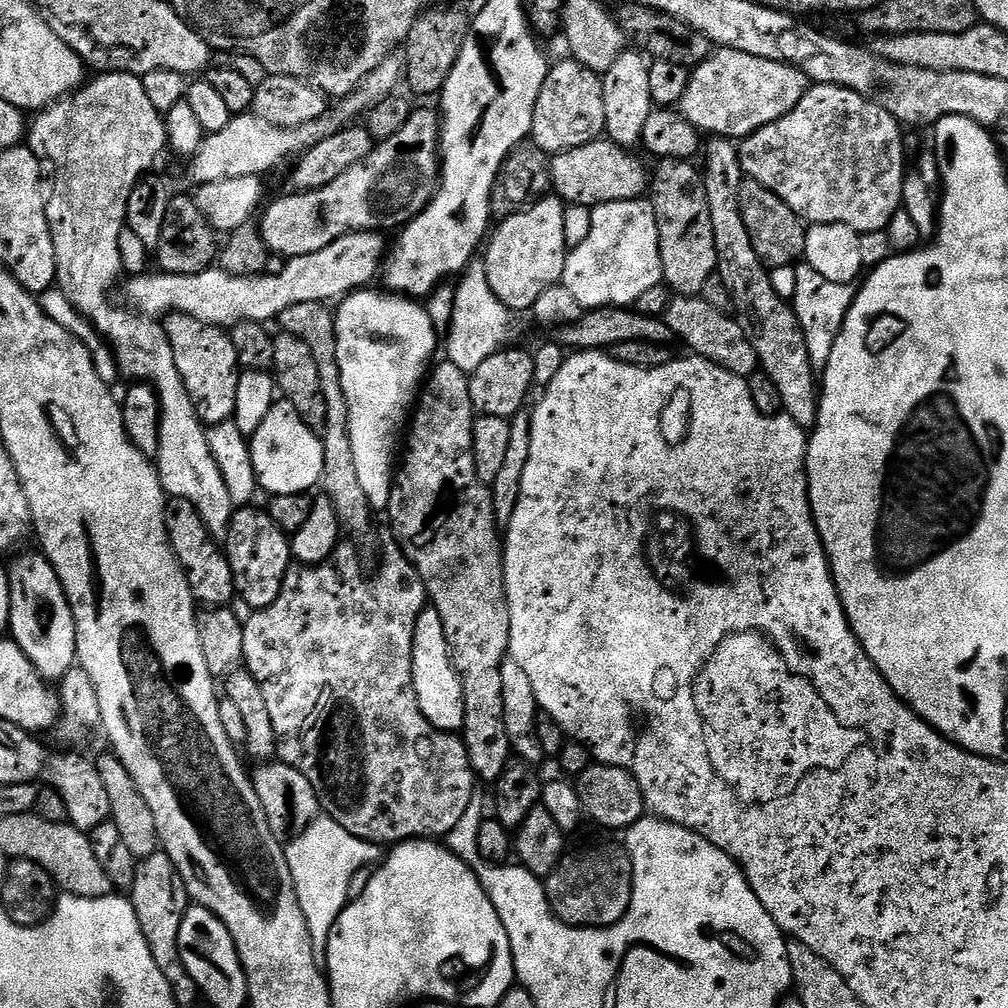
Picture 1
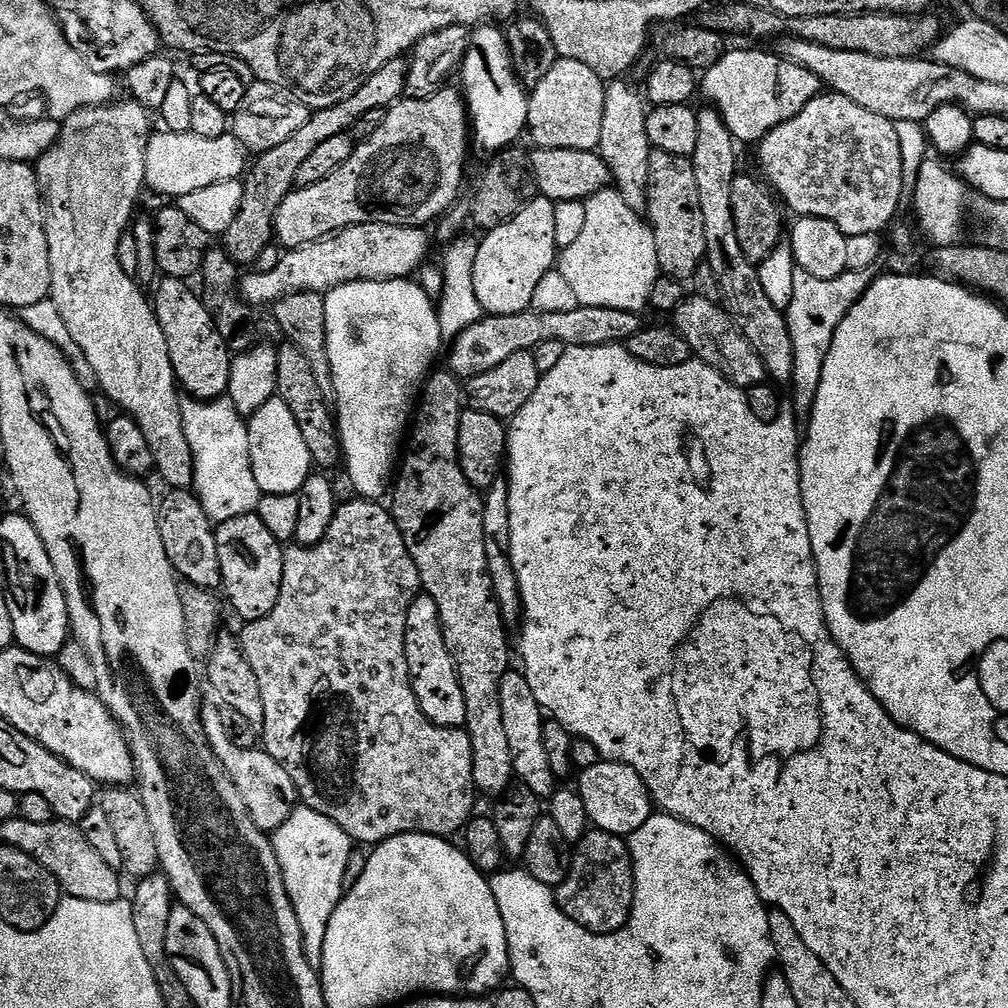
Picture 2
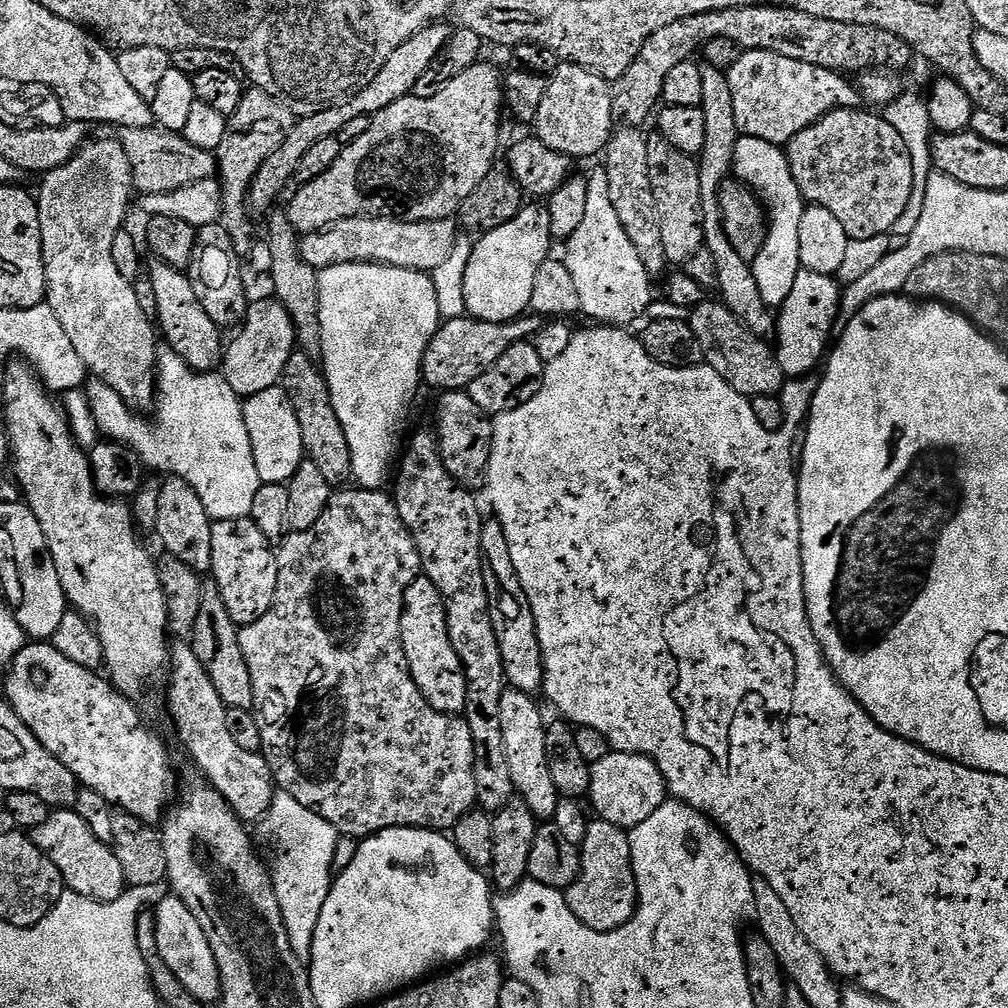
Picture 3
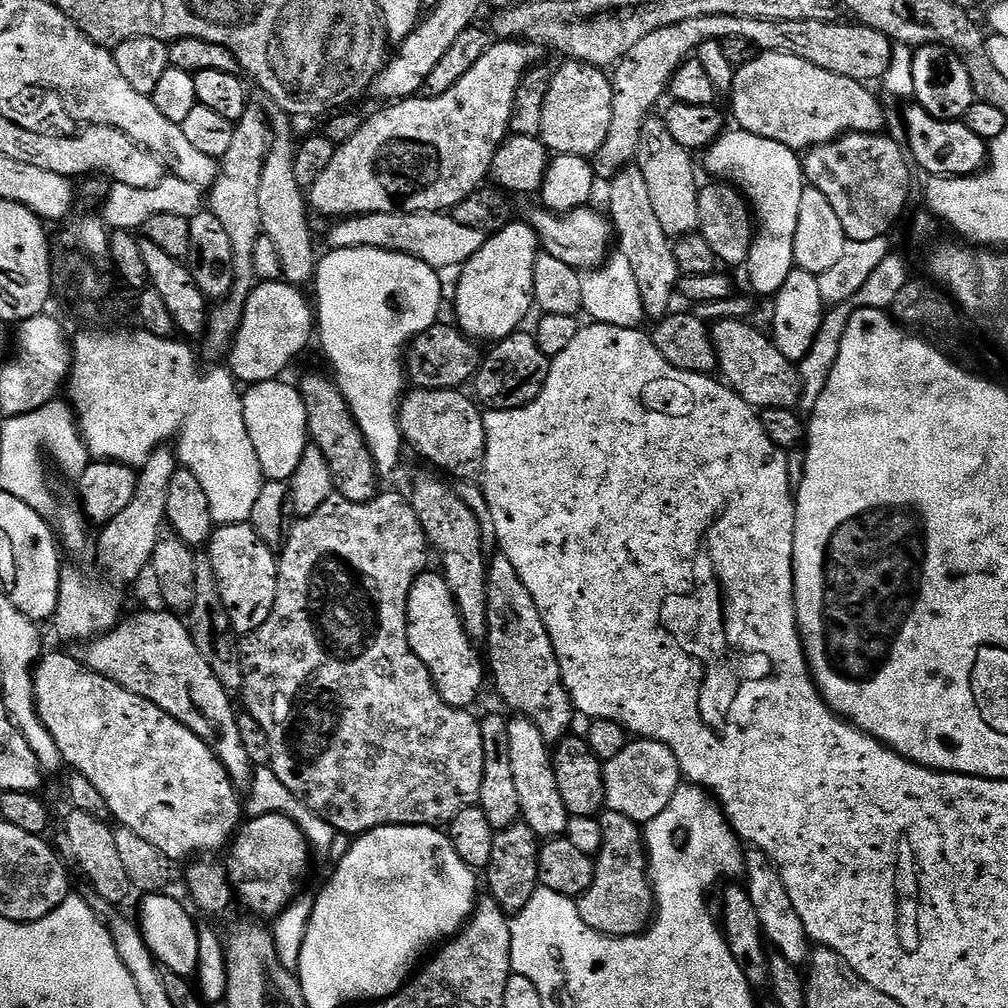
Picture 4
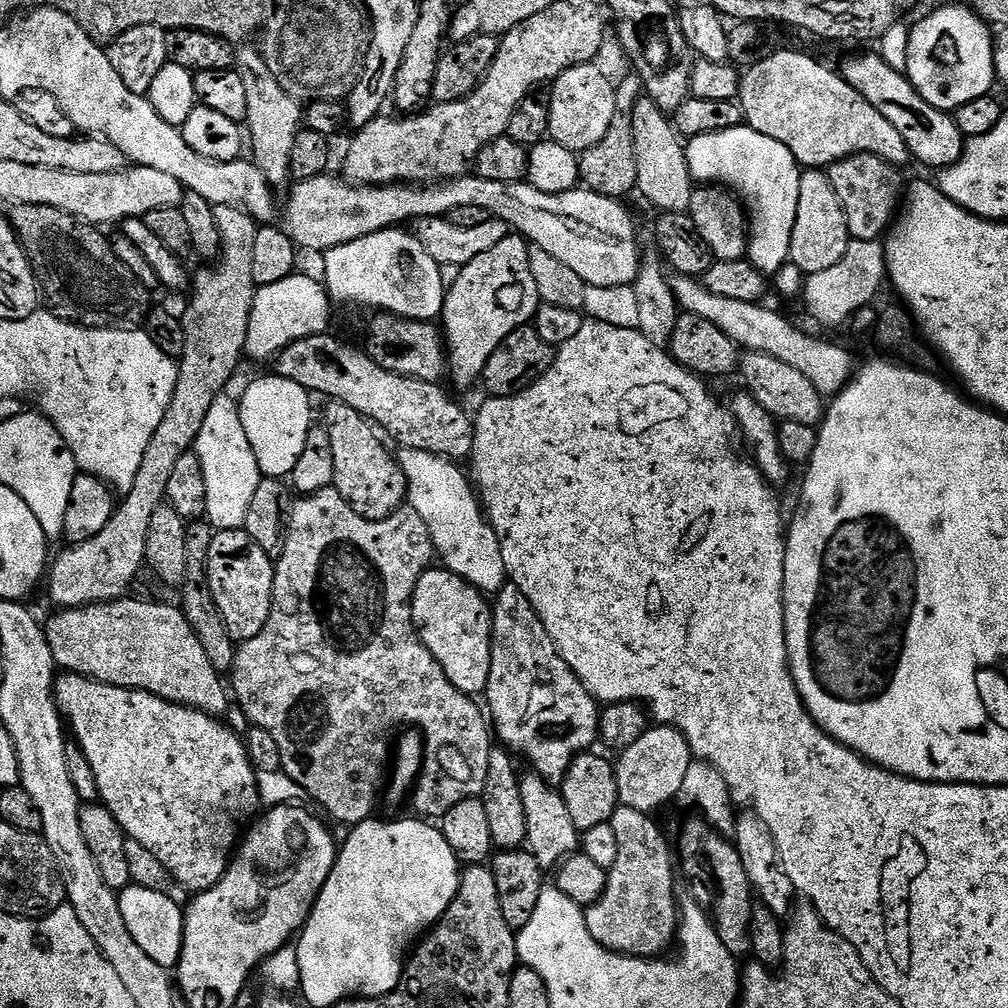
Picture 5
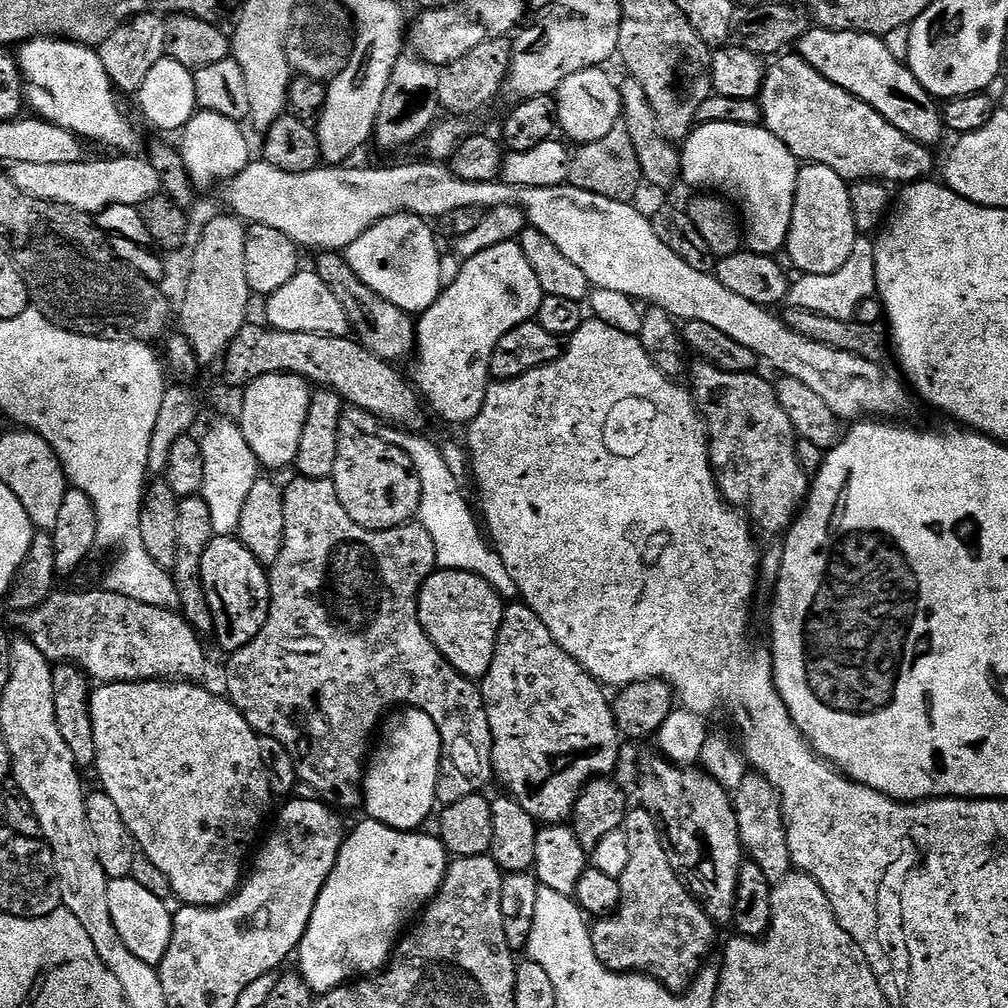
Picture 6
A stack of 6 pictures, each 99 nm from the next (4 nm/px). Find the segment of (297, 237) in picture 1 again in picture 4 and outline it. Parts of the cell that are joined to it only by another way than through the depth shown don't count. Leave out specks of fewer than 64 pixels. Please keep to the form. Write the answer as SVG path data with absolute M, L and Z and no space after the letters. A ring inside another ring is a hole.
M502 40L489 43L486 54L482 54L482 58L478 58L478 62L474 62L473 68L459 80L458 86L450 86L450 90L446 90L446 94L441 96L425 95L423 97L424 100L420 100L421 98L409 98L399 102L392 102L387 106L381 107L384 108L381 112L374 113L372 117L369 115L361 129L349 141L337 147L330 166L326 166L326 171L319 176L318 182L314 182L314 186L307 189L306 200L310 205L311 211L313 213L321 212L324 216L334 216L332 218L347 218L349 216L365 216L371 212L447 213L449 210L457 208L471 192L477 191L489 179L492 163L494 162L494 154L499 150L510 132L510 114L514 106L514 94L518 90L518 82L522 82L525 74L539 61L536 59L539 58L540 52L542 52L541 45L535 42Z

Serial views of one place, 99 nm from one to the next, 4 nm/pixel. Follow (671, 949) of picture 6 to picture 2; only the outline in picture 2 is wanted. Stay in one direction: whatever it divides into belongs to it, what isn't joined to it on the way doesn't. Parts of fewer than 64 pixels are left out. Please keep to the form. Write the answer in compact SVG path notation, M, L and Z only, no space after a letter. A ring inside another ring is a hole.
M589 830L574 846L572 865L566 878L555 885L556 904L566 918L581 924L586 930L598 934L610 934L624 927L628 916L632 913L632 895L636 889L632 879L632 849L629 841L622 836L615 836L609 832Z

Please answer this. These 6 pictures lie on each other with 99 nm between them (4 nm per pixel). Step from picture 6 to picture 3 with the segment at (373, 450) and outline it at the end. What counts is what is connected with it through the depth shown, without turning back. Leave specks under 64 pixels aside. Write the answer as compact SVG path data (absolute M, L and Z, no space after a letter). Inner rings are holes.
M302 351L293 352L290 362L286 362L282 387L284 393L292 399L294 412L301 426L307 459L312 460L314 466L318 466L318 470L322 470L326 482L330 482L333 486L343 485L345 483L343 480L351 472L353 475L354 461L350 454L350 446L346 442L346 434L338 422L338 414L332 405L332 392L328 389L328 383L324 381L321 365Z

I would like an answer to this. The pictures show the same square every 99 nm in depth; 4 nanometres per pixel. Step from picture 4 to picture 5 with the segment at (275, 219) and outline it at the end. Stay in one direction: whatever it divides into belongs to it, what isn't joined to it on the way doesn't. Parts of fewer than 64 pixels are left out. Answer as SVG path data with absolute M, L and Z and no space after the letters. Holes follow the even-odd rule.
M241 51L238 64L247 73L244 76L246 106L248 107L246 132L250 137L251 159L260 167L269 185L276 186L276 184L284 183L287 185L290 180L290 154L294 151L294 138L302 130L302 104L291 97L279 82L271 79L268 63L259 51ZM250 135L252 135L252 140Z

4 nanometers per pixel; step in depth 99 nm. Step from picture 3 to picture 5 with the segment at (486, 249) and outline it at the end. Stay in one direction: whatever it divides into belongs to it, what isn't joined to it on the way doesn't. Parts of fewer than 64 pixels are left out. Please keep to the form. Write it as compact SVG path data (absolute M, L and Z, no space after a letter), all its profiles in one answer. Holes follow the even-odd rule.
M509 234L506 238L502 238L502 242L498 242L498 246L493 246L491 250L486 250L486 254L478 254L478 258L474 258L468 264L463 265L459 269L460 272L456 276L456 281L447 285L444 294L444 310L442 313L442 335L446 341L446 355L448 358L448 367L450 369L450 380L457 384L460 388L468 388L472 383L479 381L483 377L486 370L486 362L490 358L490 354L494 354L494 350L498 350L498 346L505 338L514 330L525 327L535 317L536 311L540 308L542 303L540 295L538 294L538 286L534 282L534 274L530 274L530 258L528 257L529 243L519 234Z

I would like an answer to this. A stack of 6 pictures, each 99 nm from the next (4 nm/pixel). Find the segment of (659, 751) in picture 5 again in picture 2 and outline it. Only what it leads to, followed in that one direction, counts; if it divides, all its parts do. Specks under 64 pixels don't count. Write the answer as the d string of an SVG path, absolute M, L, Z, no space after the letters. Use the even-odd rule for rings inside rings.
M601 759L599 763L583 769L579 775L578 791L593 829L631 838L640 829L647 828L648 820L654 815L654 803L647 786L634 769L616 760Z

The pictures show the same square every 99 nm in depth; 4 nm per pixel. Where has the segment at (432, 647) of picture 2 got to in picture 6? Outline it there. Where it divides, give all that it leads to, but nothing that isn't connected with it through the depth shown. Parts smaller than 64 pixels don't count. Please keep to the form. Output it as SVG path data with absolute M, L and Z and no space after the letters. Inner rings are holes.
M458 569L434 570L426 578L426 582L420 588L420 596L416 599L418 618L434 646L458 670L473 682L483 681L484 675L490 670L490 662L494 658L496 639L502 626L505 601L501 595L492 588L490 582L486 582L476 573L463 572Z

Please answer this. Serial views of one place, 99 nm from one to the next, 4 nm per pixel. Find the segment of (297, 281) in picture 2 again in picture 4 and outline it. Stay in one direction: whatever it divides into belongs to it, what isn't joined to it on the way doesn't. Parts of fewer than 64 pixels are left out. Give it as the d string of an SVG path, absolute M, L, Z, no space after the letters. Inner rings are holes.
M371 212L365 216L349 216L339 219L328 232L329 249L333 248L381 248L401 252L419 260L425 260L431 268L464 265L478 250L482 250L485 233L470 226L462 226L452 215L442 212Z

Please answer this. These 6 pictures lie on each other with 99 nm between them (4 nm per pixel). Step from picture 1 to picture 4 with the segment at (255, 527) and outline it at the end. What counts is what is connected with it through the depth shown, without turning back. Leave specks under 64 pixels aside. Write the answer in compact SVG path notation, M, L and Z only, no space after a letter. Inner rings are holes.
M251 523L221 524L212 533L212 539L206 545L206 553L213 563L214 576L217 578L218 592L222 598L222 606L229 615L230 626L236 634L247 634L258 630L270 618L270 610L274 610L274 598L278 590L276 573L278 571L278 556L269 548L262 538L252 529Z

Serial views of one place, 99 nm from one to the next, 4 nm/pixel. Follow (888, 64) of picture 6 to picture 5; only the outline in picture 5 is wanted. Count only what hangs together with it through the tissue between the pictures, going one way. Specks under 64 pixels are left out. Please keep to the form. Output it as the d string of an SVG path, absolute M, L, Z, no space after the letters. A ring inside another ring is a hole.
M852 56L842 67L842 75L845 82L854 86L854 90L858 90L858 94L862 94L862 98L866 98L870 106L902 134L909 153L915 159L917 156L926 167L943 170L962 158L966 137L958 130L955 119L926 103L901 69L899 72L891 68L880 56Z

